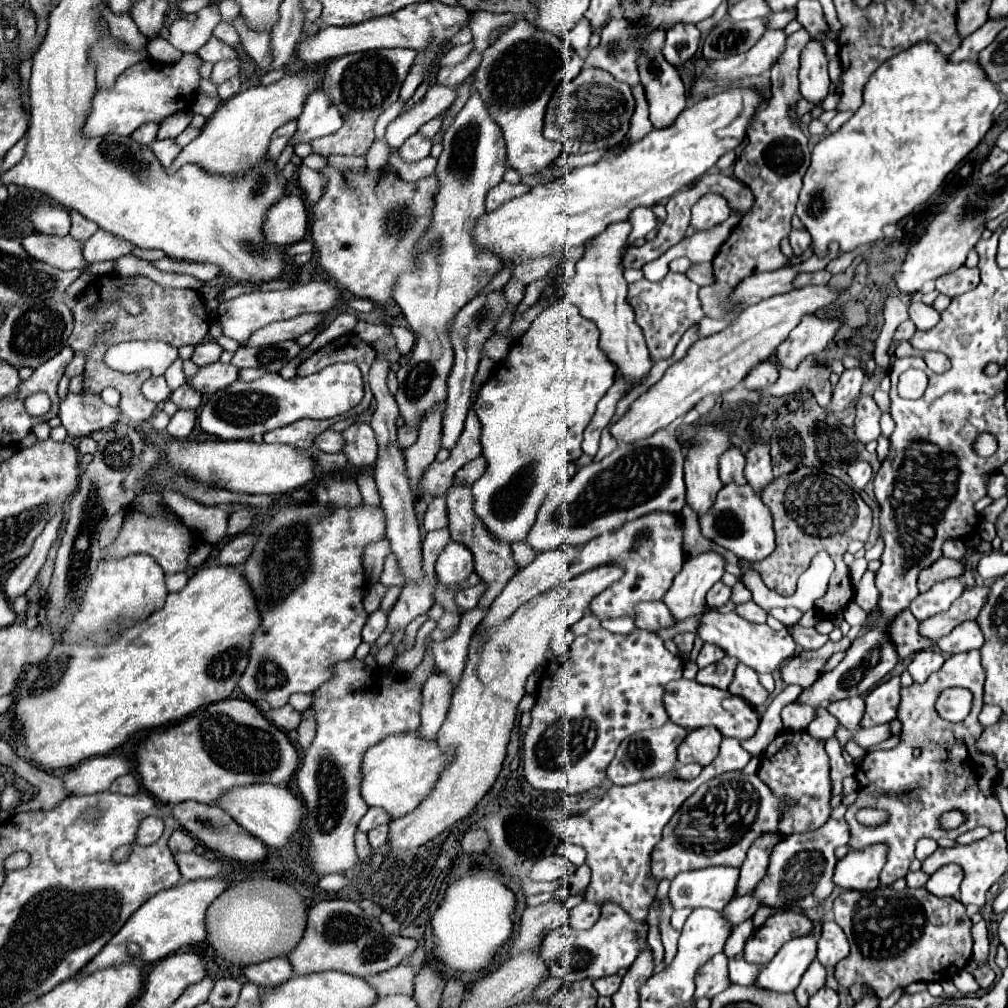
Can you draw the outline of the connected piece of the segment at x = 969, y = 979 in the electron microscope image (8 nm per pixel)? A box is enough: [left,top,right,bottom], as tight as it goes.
[952,971,978,993]

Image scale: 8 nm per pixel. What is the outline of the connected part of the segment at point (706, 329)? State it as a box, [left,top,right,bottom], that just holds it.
[698,316,730,338]

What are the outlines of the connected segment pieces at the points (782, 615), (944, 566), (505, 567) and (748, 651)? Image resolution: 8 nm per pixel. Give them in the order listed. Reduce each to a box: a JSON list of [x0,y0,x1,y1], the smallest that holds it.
[[768,607,802,625],[918,557,964,593],[446,485,516,607],[698,611,796,673]]

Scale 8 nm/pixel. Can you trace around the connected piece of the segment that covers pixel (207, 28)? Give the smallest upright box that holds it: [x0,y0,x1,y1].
[168,3,220,53]

